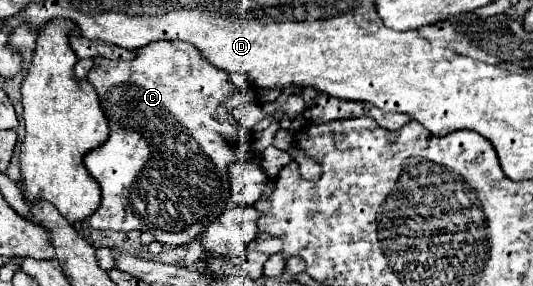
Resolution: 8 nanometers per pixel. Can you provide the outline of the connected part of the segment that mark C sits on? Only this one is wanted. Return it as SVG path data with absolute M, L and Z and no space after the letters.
M166 40L152 42L152 44L136 50L136 58L130 60L130 62L96 58L94 68L88 74L88 82L96 88L102 112L106 114L108 124L110 124L110 138L98 150L88 152L86 158L84 158L84 164L86 164L88 172L96 178L96 182L102 188L102 202L96 208L96 214L90 216L90 226L100 228L100 230L122 230L122 232L140 230L140 232L150 232L150 234L156 236L156 240L160 244L172 246L172 248L192 242L196 236L200 236L206 230L206 226L210 226L210 222L214 222L214 218L218 218L218 214L222 214L228 208L228 202L230 202L230 174L228 174L228 168L230 168L230 164L232 162L251 160L252 155L248 155L252 154L250 146L246 148L238 144L238 142L247 142L250 145L252 141L252 138L250 138L251 133L242 132L238 122L234 122L234 118L232 118L232 110L238 104L244 102L242 92L230 82L228 72L218 70L210 62L206 62L198 54L198 50L194 50L192 44L188 44L188 42L166 42Z

